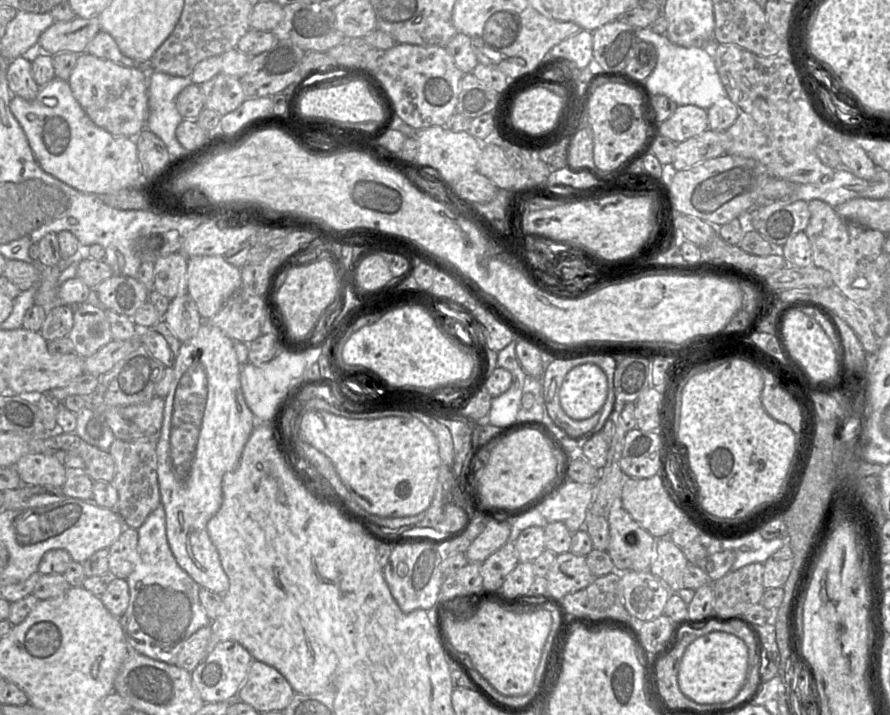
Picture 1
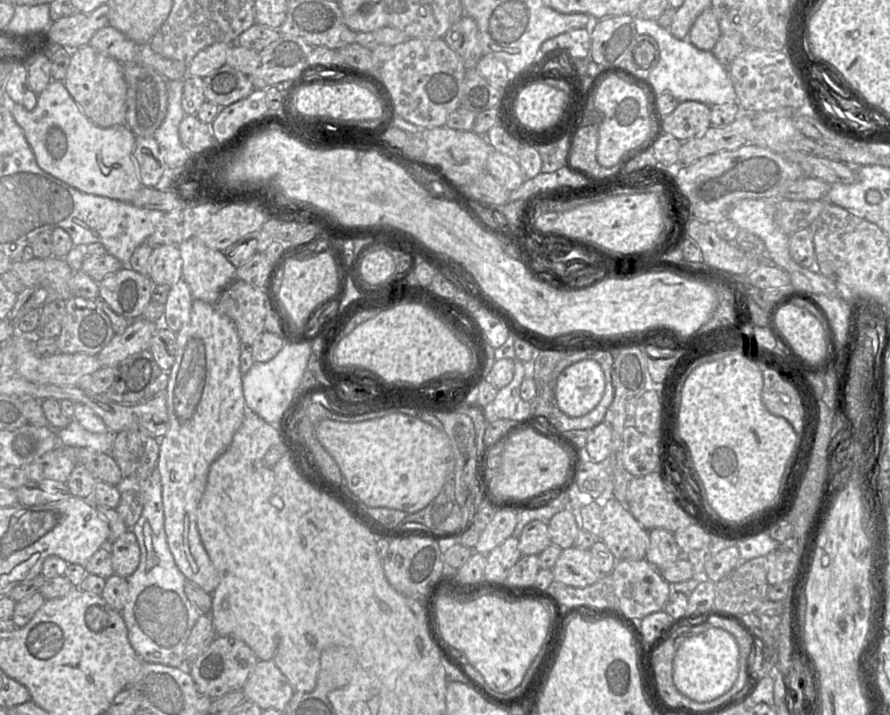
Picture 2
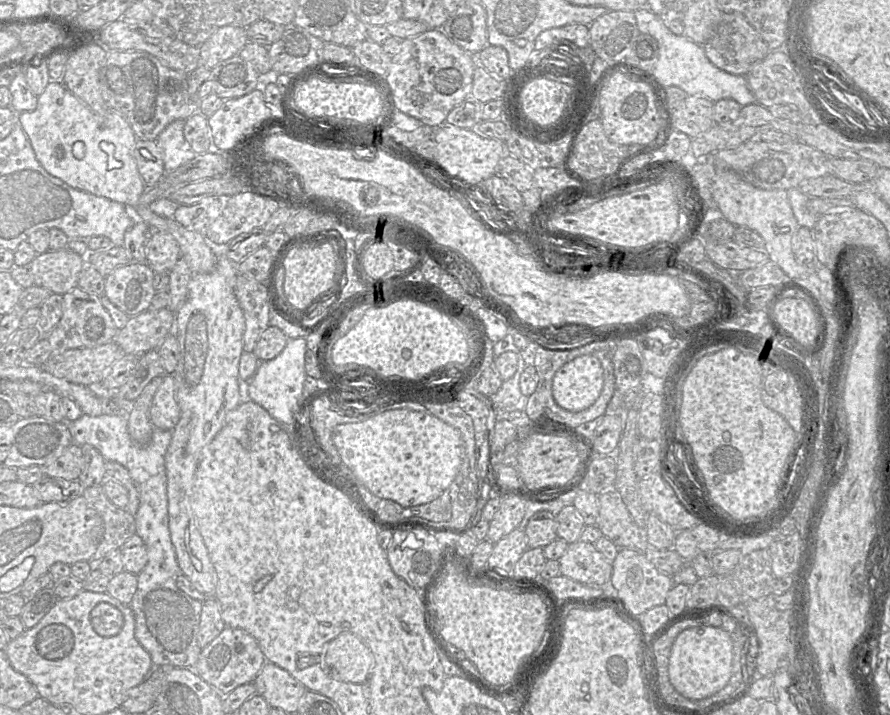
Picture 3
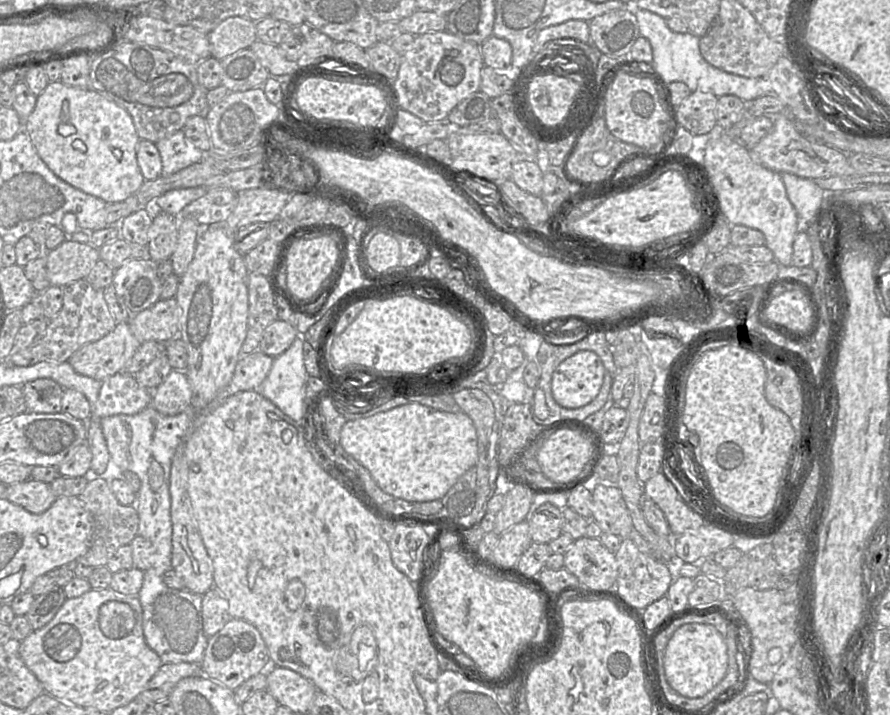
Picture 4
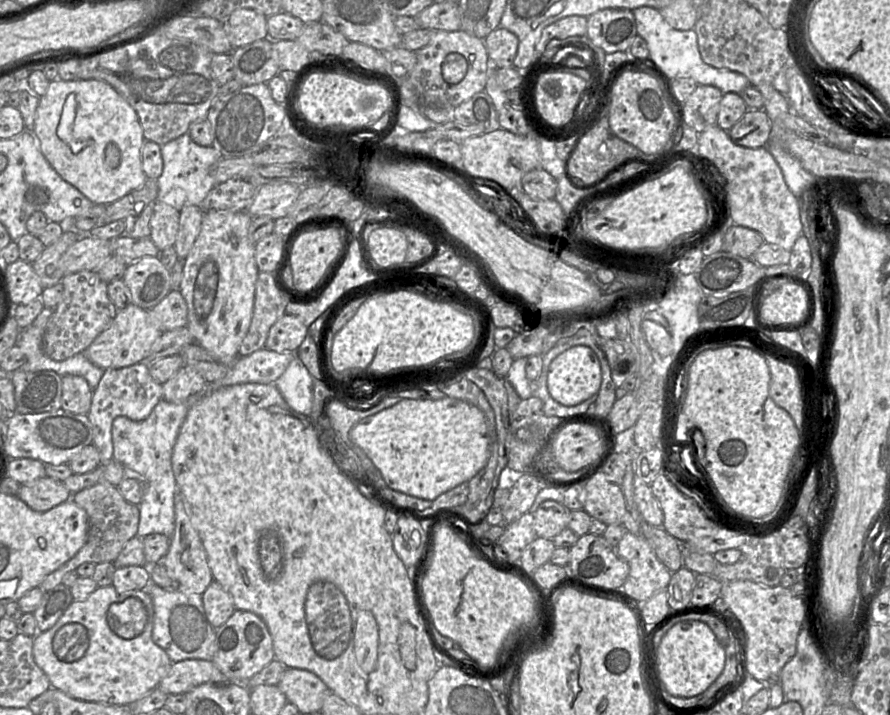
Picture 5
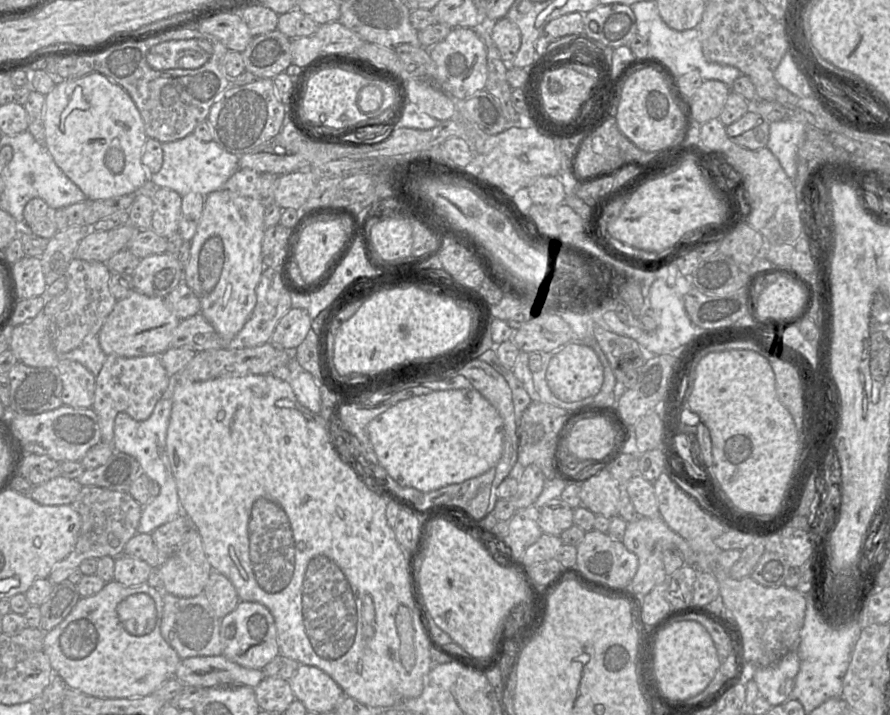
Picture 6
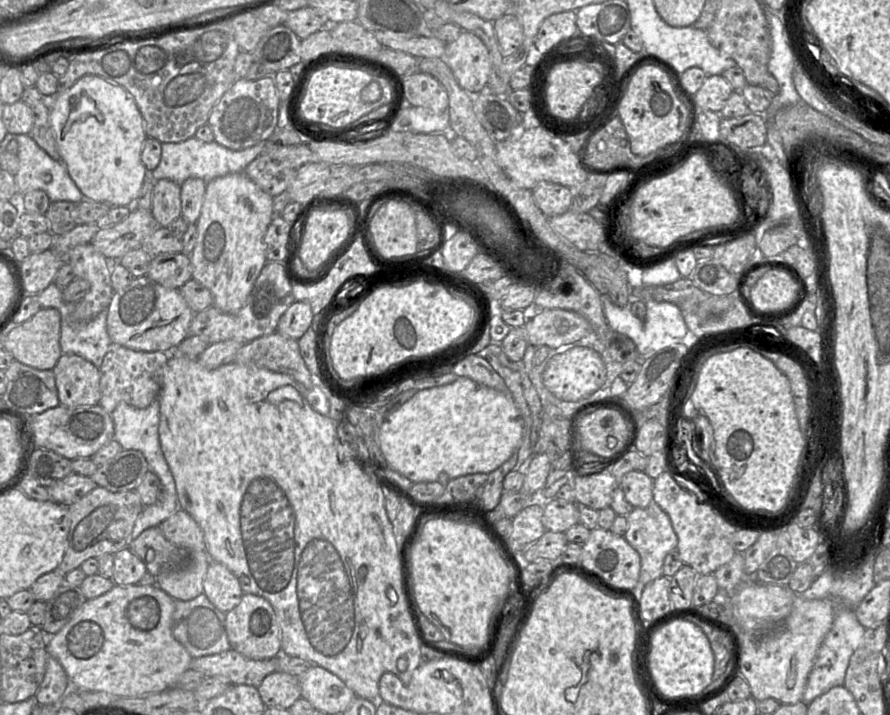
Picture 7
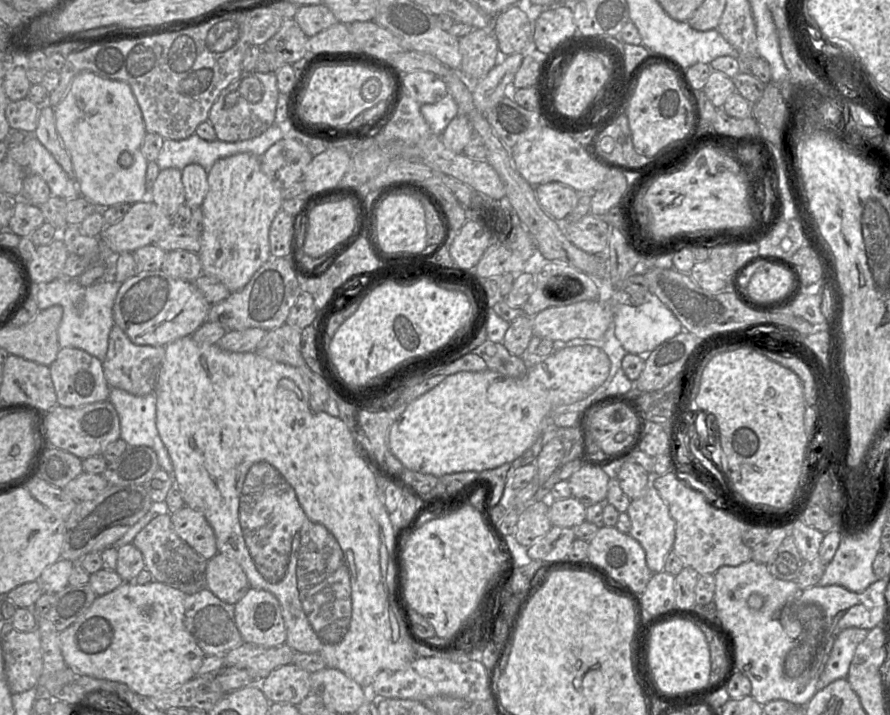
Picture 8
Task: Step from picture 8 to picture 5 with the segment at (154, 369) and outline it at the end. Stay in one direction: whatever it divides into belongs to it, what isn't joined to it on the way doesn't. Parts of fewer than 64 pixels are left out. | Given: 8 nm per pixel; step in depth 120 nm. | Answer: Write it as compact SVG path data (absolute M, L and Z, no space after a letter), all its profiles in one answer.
M147 362L104 370L104 374L93 392L91 407L87 413L93 426L92 444L99 451L101 463L109 463L113 460L113 420L118 416L125 416L133 421L143 421L151 414L162 397L163 385L151 377Z

